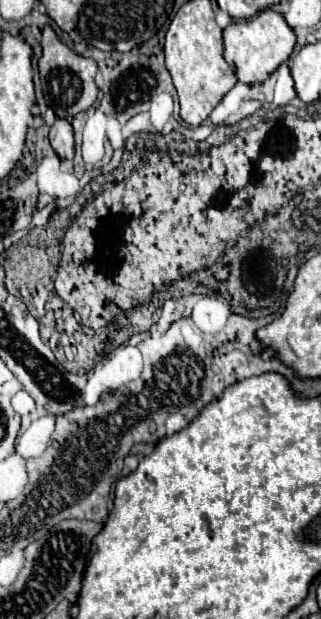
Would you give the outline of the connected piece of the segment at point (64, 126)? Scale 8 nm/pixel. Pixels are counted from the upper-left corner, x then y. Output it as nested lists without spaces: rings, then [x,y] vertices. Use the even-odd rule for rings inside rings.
[[[56,119],[50,127],[50,145],[62,159],[74,159],[74,135],[66,119]]]

